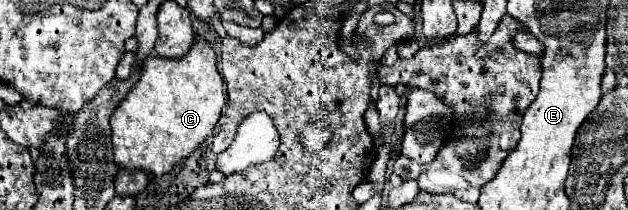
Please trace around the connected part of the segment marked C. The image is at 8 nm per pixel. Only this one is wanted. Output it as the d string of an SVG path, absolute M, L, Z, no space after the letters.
M195 40L189 54L179 60L149 56L143 76L111 116L111 140L117 166L141 170L161 178L205 142L225 106L225 84L217 72L215 52L205 40Z

